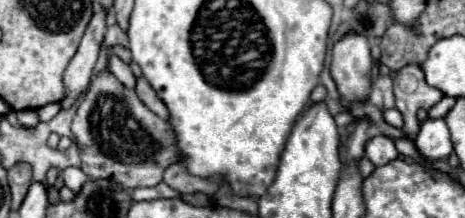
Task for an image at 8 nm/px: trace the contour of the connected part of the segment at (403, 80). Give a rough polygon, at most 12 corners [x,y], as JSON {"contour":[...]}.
{"contour":[[420,65],[394,75],[396,109],[404,133],[420,127],[416,111],[430,109],[444,97],[426,83]]}

